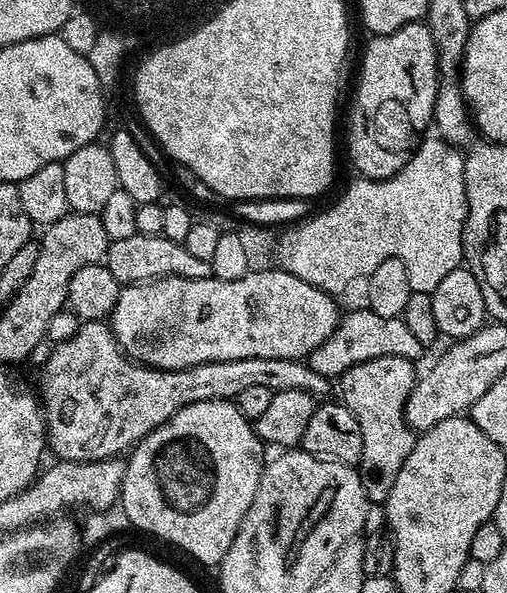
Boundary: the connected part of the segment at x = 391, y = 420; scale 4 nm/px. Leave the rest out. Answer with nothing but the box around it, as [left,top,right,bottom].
[339,356,419,504]

